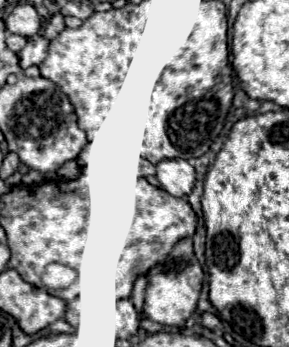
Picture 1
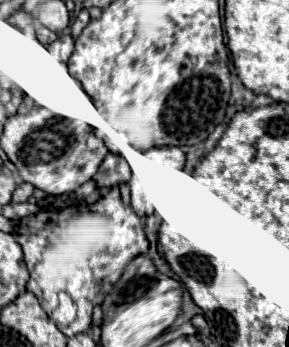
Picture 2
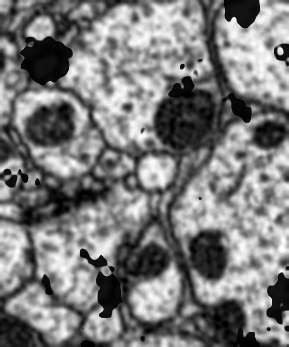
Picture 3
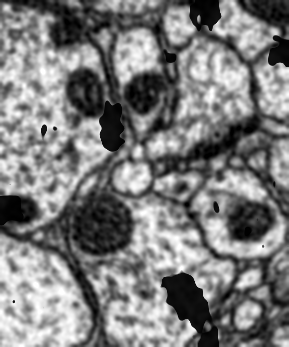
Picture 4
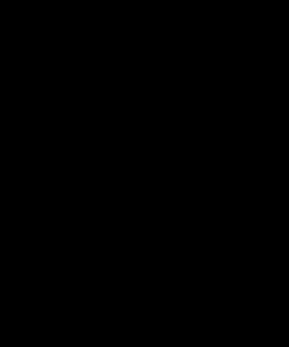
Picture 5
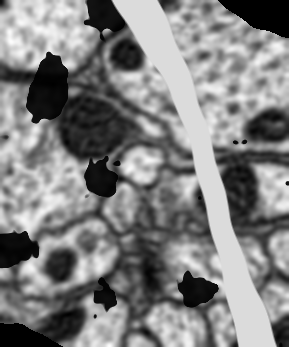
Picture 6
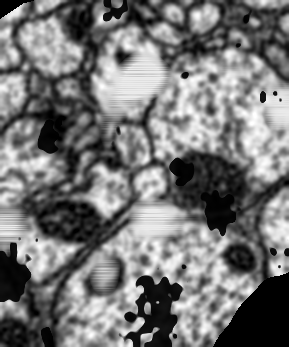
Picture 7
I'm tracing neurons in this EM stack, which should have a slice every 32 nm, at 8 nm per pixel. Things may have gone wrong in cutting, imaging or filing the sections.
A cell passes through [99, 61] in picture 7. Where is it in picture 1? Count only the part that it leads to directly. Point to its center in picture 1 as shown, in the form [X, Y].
[41, 123]

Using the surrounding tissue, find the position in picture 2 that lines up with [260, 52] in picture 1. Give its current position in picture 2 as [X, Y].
[250, 40]

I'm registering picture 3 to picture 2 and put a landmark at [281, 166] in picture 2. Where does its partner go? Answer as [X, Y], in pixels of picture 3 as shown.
[271, 178]

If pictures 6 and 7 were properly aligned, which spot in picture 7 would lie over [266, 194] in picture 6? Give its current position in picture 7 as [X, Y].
[42, 242]

